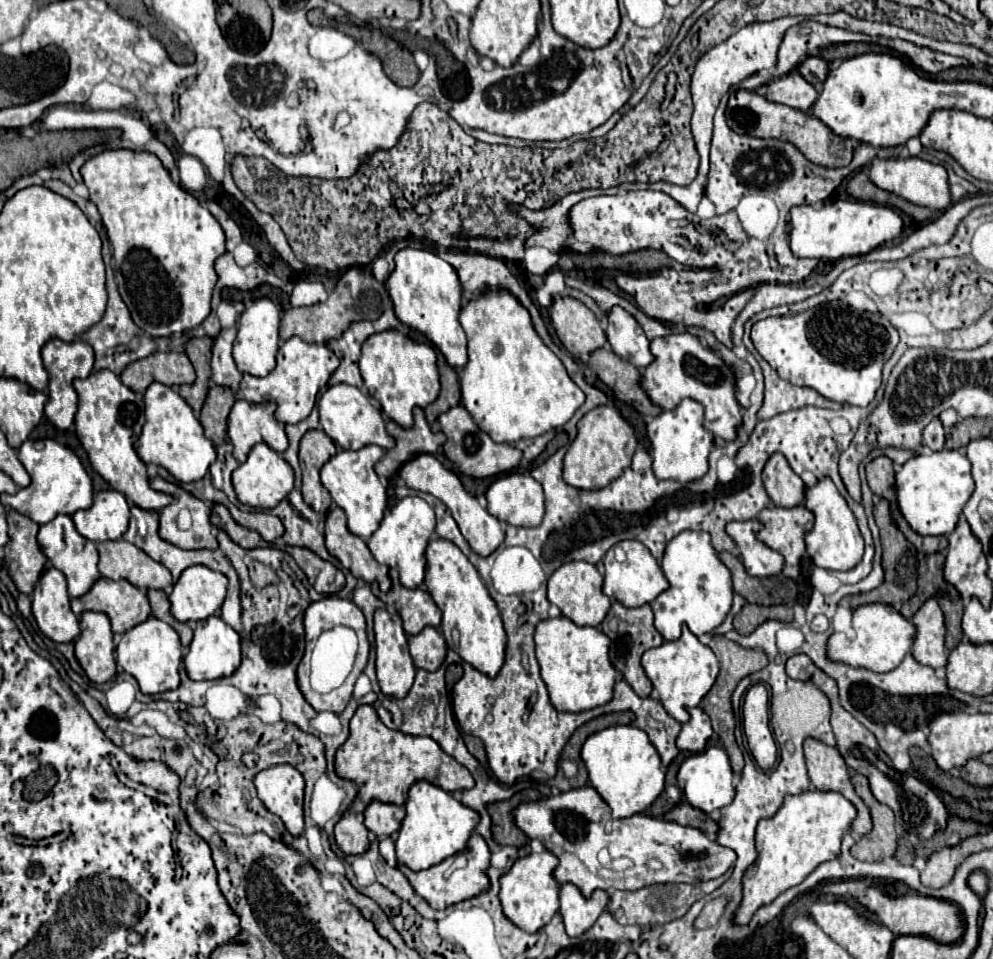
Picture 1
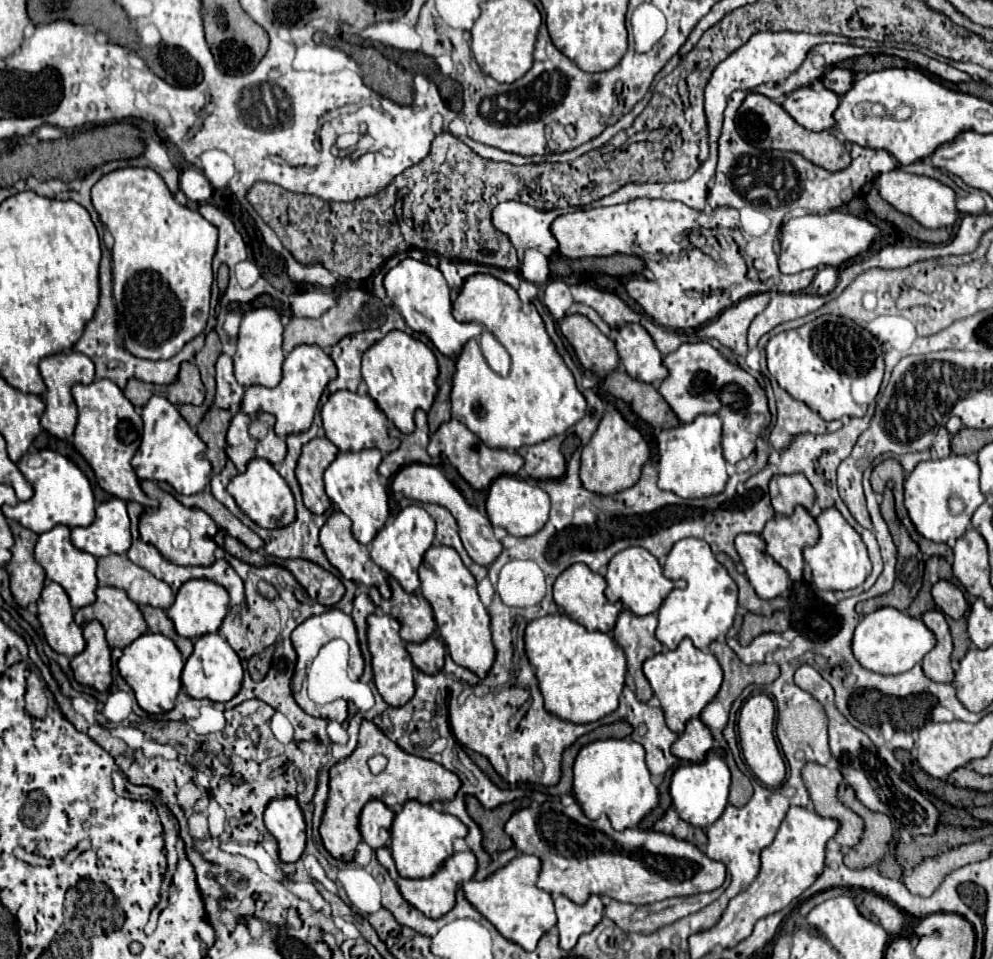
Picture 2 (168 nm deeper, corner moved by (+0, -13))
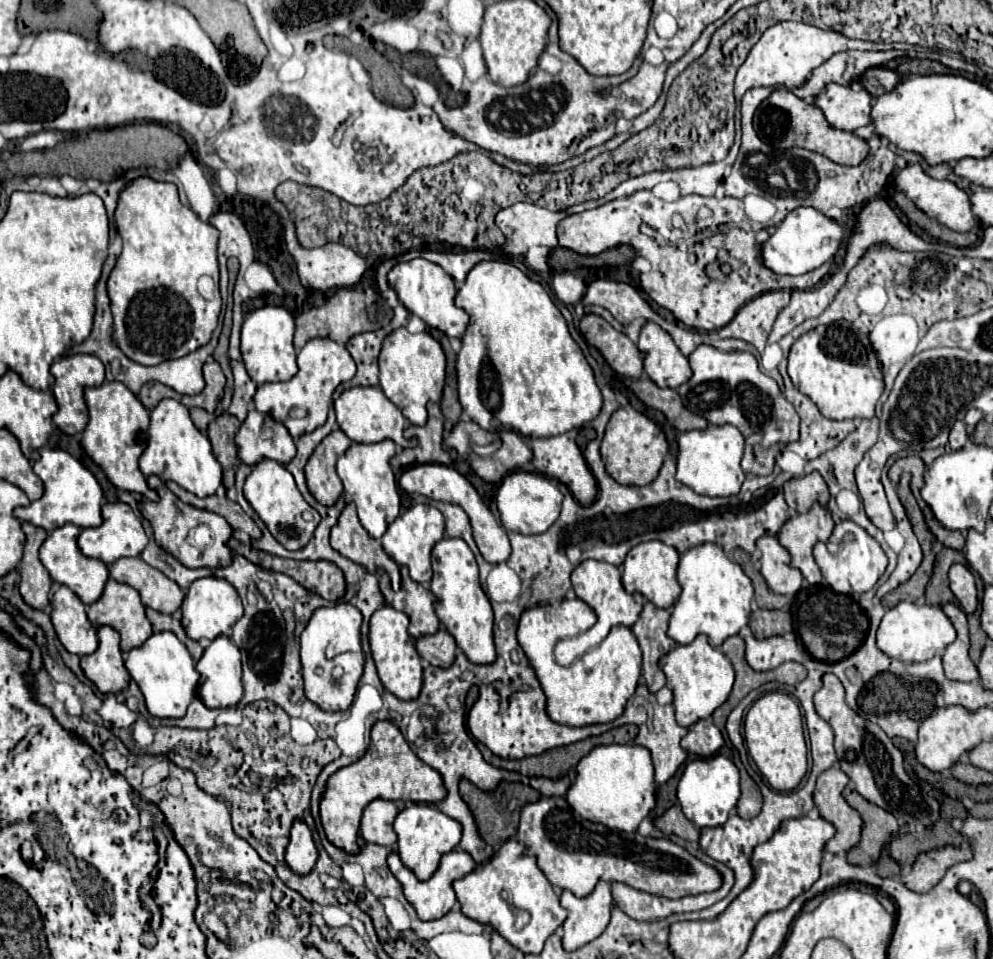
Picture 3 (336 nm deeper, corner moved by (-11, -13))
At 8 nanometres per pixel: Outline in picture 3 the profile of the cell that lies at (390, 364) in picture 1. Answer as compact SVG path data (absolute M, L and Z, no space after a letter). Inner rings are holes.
M400 327L386 335L380 351L380 387L386 397L402 411L406 419L414 425L426 423L426 403L438 403L444 387L444 351L440 343L428 333L410 333L406 327Z

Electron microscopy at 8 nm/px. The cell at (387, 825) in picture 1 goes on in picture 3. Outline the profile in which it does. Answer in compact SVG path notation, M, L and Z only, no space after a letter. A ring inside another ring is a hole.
M374 799L362 815L360 823L360 833L364 841L376 843L376 845L394 845L396 843L396 833L392 829L394 817L398 815L398 809L392 801L388 799Z

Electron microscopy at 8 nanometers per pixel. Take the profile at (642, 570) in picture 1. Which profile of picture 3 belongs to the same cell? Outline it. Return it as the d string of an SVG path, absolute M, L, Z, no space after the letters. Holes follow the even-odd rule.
M646 541L632 547L624 561L624 573L622 573L624 589L628 593L634 591L642 593L648 601L652 601L660 609L670 609L680 595L680 585L676 579L678 561L680 561L680 553L662 541Z

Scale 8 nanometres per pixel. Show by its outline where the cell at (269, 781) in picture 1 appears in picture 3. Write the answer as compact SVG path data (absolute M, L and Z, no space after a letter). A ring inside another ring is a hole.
M294 821L290 831L290 843L286 847L286 863L298 875L308 875L318 859L318 851L312 833L304 821Z

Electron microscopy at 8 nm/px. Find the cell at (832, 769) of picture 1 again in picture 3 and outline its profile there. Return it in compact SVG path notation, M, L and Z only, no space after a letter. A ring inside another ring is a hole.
M830 767L818 777L816 783L814 803L820 811L820 817L836 827L836 835L824 845L824 851L830 853L842 853L838 847L846 847L846 843L858 843L860 839L862 819L858 811L852 809L842 797L848 781L848 775L840 767Z

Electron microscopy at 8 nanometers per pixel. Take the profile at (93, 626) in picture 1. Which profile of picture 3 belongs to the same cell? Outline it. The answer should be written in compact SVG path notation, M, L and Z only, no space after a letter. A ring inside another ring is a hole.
M100 627L98 641L98 649L84 655L80 661L86 677L98 687L100 693L120 693L128 689L130 675L124 667L118 631L112 627Z

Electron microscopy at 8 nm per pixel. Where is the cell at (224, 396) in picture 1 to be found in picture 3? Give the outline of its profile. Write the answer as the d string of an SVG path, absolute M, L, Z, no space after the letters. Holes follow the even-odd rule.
M222 413L208 427L208 439L212 443L214 455L216 455L216 459L220 461L220 465L224 469L222 485L226 489L230 489L234 485L234 467L238 463L234 437L238 433L238 427L240 427L240 421L230 413Z

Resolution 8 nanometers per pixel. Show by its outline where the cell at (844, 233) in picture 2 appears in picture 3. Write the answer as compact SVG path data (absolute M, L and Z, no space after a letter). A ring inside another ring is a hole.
M798 207L790 211L786 219L778 223L768 239L760 245L760 259L762 265L776 275L802 275L826 263L838 251L842 237L844 229L836 221L828 219L814 207Z

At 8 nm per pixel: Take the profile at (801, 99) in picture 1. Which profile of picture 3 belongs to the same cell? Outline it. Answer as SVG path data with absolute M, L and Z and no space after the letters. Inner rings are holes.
M854 81L850 85L830 83L826 91L816 97L816 105L822 109L826 121L844 131L854 131L864 125L872 125L870 111L872 111L874 97Z

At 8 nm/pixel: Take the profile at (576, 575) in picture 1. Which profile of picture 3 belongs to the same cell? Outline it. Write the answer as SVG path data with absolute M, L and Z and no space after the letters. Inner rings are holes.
M586 559L582 561L574 571L572 571L572 585L574 585L574 591L576 595L586 601L598 621L592 629L588 629L586 633L570 639L568 643L558 643L556 649L554 649L554 655L556 655L556 663L558 665L564 665L568 667L570 663L574 663L576 657L584 655L588 649L596 647L598 643L602 643L602 639L606 639L606 635L610 633L610 629L614 625L626 625L626 627L632 627L638 617L640 617L640 611L642 611L642 605L644 605L644 597L640 593L626 593L624 587L622 587L622 575L618 571L616 565L610 565L606 561L596 561L596 559Z

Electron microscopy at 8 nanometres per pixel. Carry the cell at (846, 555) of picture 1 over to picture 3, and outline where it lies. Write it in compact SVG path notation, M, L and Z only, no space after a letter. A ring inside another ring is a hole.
M844 519L834 527L834 533L826 543L816 543L814 547L814 559L822 571L823 581L830 585L836 593L864 593L870 591L880 575L886 571L888 559L882 551L882 547L876 543L874 537L870 537L862 527L858 527L854 521Z

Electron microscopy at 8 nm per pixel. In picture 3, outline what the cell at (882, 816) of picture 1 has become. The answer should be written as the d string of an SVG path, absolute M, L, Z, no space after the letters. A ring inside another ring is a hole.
M852 783L846 785L842 795L848 805L860 813L864 821L860 843L848 851L848 861L852 865L874 865L880 857L882 847L898 833L898 823L892 813L880 809L878 805L872 805L862 795L858 795L852 789Z

